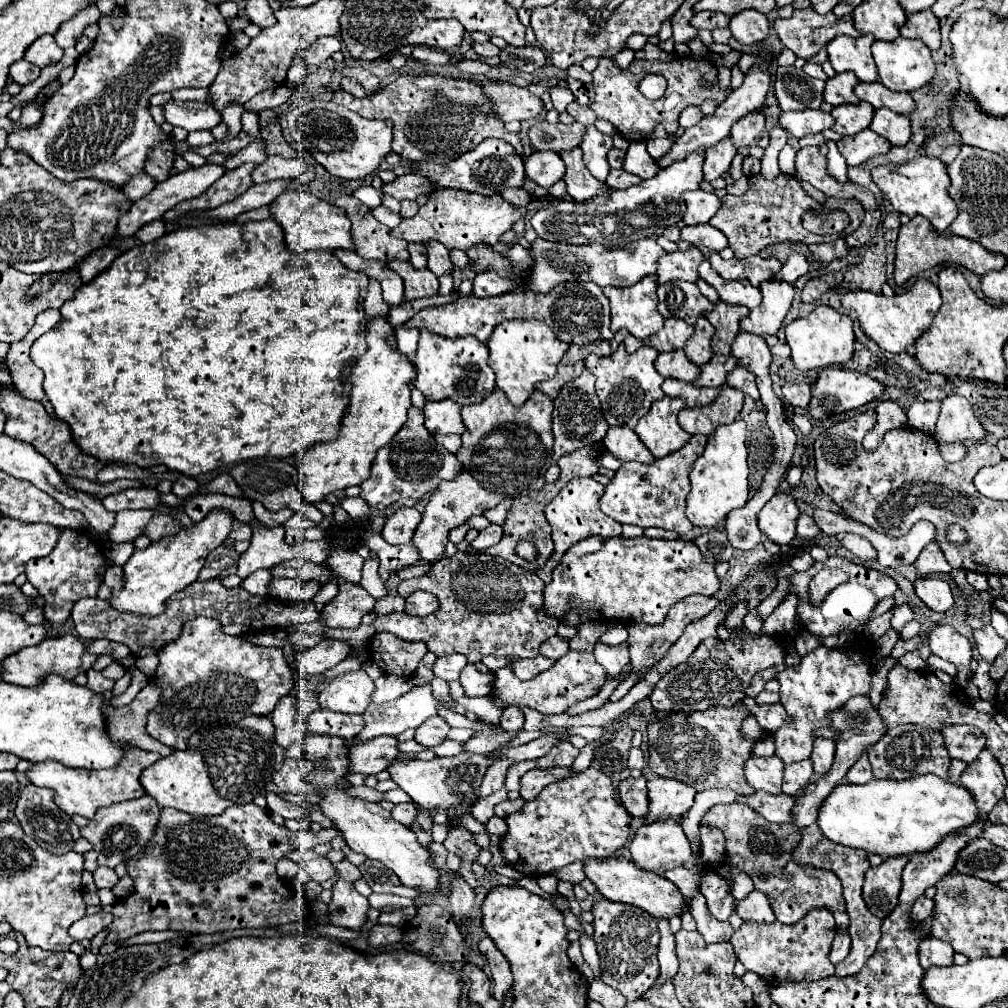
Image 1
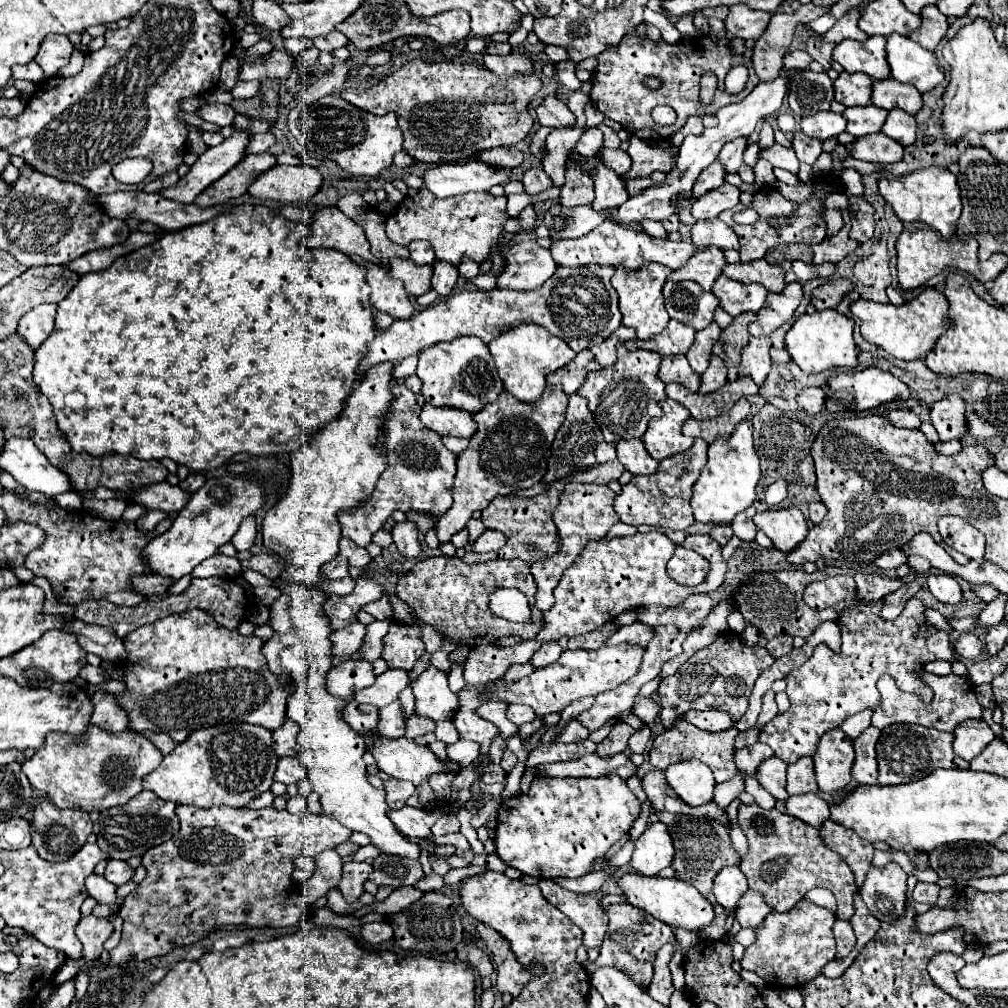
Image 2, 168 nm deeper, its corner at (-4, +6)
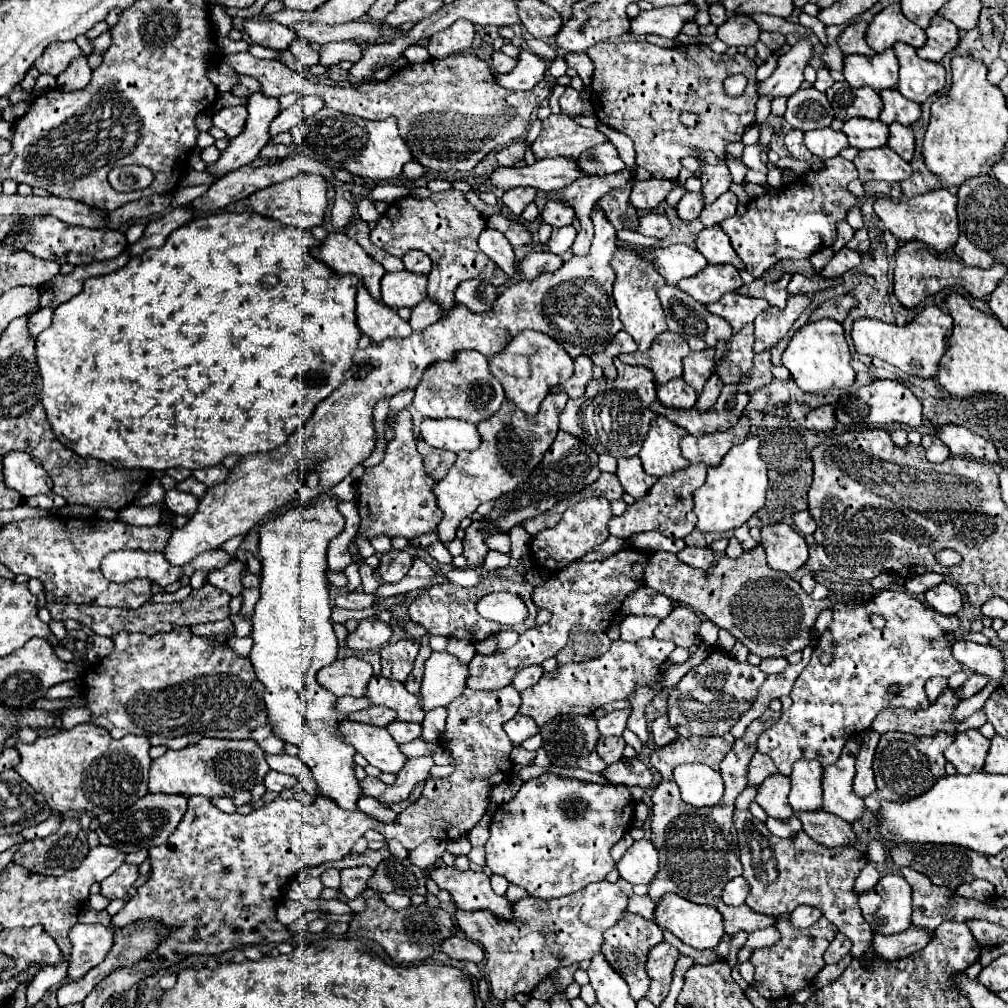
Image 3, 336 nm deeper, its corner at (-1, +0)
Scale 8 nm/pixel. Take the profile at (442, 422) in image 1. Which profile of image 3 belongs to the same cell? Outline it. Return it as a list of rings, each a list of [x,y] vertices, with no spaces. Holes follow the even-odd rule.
[[[424,420],[420,424],[422,438],[426,444],[438,450],[462,452],[462,450],[476,450],[480,446],[480,434],[474,424],[466,420]]]

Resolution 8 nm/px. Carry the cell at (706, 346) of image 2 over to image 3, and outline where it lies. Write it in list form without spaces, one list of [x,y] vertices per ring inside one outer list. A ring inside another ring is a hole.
[[[706,348],[700,352],[690,352],[682,362],[682,366],[684,366],[684,372],[682,372],[684,382],[700,394],[706,380],[714,372],[714,350]]]

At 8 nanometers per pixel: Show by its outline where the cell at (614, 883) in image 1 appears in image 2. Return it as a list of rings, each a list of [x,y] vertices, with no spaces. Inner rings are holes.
[[[623,874],[617,880],[619,888],[623,890],[629,904],[653,914],[657,920],[673,926],[673,928],[689,928],[689,930],[701,930],[711,924],[715,918],[713,906],[709,900],[699,894],[699,890],[683,880],[677,878],[659,878],[659,876],[639,876],[639,874]]]

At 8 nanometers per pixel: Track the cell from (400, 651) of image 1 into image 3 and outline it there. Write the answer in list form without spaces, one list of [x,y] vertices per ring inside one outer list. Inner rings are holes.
[[[406,638],[406,640],[398,640],[394,644],[386,644],[386,648],[380,650],[380,656],[382,656],[380,674],[384,678],[404,682],[408,678],[412,666],[414,666],[414,660],[418,656],[418,648],[420,648],[420,642],[414,638]]]

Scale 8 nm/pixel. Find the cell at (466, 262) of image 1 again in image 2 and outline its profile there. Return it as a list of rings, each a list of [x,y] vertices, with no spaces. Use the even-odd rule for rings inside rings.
[[[463,258],[463,260],[461,260],[461,264],[459,264],[459,274],[461,274],[461,276],[465,276],[467,280],[471,280],[473,276],[477,276],[477,274],[479,274],[479,264],[477,264],[477,262],[473,262],[471,258]]]

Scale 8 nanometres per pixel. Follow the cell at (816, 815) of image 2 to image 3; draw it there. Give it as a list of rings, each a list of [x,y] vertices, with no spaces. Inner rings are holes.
[[[820,810],[812,812],[812,816],[798,816],[798,818],[802,820],[804,832],[826,848],[854,846],[858,842],[852,826],[834,814]]]

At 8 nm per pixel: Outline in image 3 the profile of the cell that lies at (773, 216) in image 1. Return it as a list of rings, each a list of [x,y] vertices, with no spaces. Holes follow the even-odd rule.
[[[838,155],[826,163],[822,172],[811,172],[800,176],[796,182],[784,186],[776,194],[764,194],[750,200],[744,216],[732,216],[720,226],[730,236],[736,254],[746,264],[746,270],[760,278],[778,260],[802,260],[810,258],[814,252],[828,248],[836,240],[836,222],[846,220],[846,214],[854,206],[862,206],[869,196],[886,196],[890,200],[902,200],[900,184],[866,182],[866,194],[856,198],[850,194],[848,184],[858,178],[858,170],[852,161]],[[878,190],[878,192],[872,192]]]

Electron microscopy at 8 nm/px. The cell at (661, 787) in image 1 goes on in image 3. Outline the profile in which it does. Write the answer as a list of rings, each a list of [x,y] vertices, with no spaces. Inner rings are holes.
[[[680,764],[674,768],[674,782],[680,786],[682,800],[700,808],[714,806],[724,794],[720,772],[704,764]]]

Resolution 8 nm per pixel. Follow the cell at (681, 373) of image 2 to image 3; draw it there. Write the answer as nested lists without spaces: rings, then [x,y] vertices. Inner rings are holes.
[[[674,378],[668,384],[664,384],[664,388],[658,388],[658,400],[664,406],[676,408],[676,410],[694,408],[696,398],[698,398],[696,392],[692,392],[692,388],[682,378]]]

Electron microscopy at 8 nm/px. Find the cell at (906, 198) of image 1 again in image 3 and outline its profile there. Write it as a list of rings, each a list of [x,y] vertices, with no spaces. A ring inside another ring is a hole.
[[[932,190],[924,196],[916,196],[910,202],[892,202],[884,198],[876,198],[874,202],[876,216],[884,222],[884,226],[894,234],[894,238],[902,242],[920,240],[938,254],[948,252],[958,242],[958,216],[956,216],[956,196],[948,190]]]

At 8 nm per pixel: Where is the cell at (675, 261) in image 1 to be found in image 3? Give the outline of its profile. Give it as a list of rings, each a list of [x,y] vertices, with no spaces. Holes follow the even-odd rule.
[[[706,266],[704,272],[698,272],[696,276],[682,280],[678,288],[688,292],[694,300],[702,304],[712,304],[720,300],[726,292],[734,292],[742,286],[742,278],[738,274],[736,266]]]

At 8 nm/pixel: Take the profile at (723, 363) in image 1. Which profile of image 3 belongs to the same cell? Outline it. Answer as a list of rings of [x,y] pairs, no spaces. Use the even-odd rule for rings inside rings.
[[[712,374],[710,378],[708,378],[708,382],[706,382],[706,386],[704,386],[704,390],[702,390],[702,394],[698,396],[698,402],[696,402],[696,406],[694,408],[698,408],[700,412],[706,412],[706,410],[710,410],[714,404],[716,404],[716,400],[718,400],[718,396],[720,396],[720,392],[722,392],[722,380],[716,376],[716,374]]]

